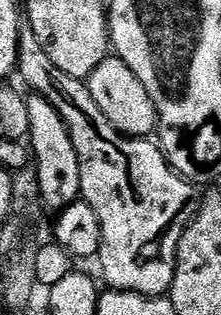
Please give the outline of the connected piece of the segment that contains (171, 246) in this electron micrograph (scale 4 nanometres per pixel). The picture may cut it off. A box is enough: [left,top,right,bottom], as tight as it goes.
[16,27,195,297]

